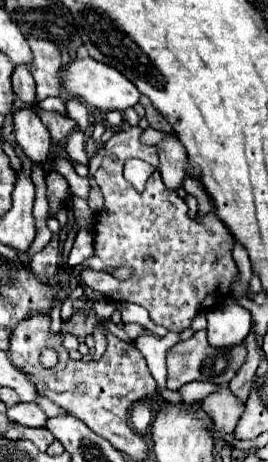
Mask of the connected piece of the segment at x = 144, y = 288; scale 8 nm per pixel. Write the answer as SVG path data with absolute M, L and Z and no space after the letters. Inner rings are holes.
M135 125L129 131L117 131L103 145L109 155L115 155L115 159L105 155L95 173L95 181L105 197L105 207L95 217L93 247L105 269L81 269L79 281L93 291L99 291L109 301L131 301L145 307L151 321L167 327L169 331L183 331L199 311L219 305L219 289L221 303L229 295L229 285L237 271L231 257L235 239L217 215L197 217L195 221L189 219L185 201L175 191L167 191L167 187L163 187L159 173L159 149L155 145L145 145L141 135L143 129ZM129 157L155 165L155 171L141 193L123 177L123 163ZM148 256L155 259L153 267L143 265L143 259ZM123 263L129 263L135 269L133 277L127 281L119 281L111 275L111 269Z

